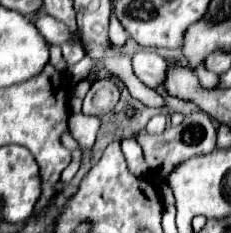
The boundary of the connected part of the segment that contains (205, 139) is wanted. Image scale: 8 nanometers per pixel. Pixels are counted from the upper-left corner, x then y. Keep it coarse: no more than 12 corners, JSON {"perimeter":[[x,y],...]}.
{"perimeter":[[205,112],[151,136],[137,132],[147,166],[167,176],[181,160],[215,150]]}

